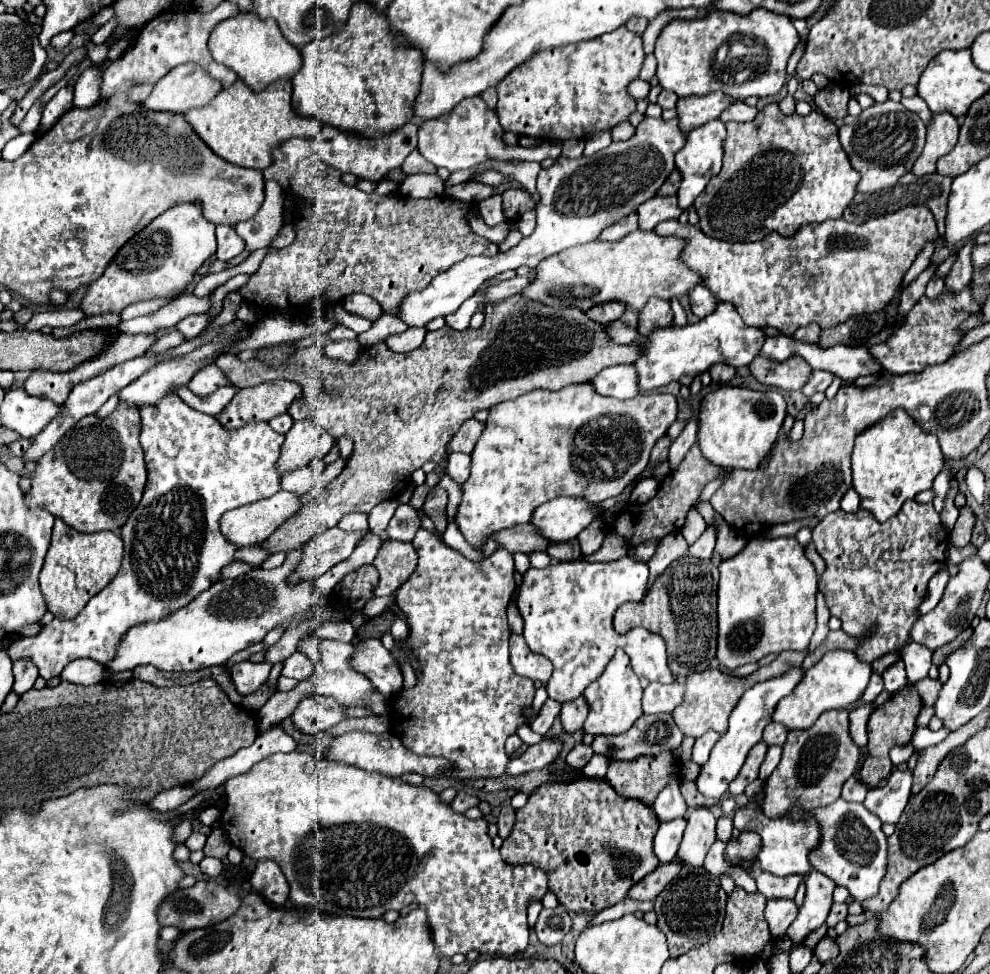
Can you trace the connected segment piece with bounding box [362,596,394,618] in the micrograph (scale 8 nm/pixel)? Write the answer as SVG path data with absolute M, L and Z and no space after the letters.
M388 596L388 598L374 598L374 600L370 600L370 602L362 608L362 614L364 614L366 618L374 618L374 616L382 614L392 602L394 602L394 596Z

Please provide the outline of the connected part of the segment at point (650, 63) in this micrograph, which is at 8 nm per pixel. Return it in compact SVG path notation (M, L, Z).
M648 54L644 58L644 64L642 64L640 80L650 80L654 74L656 74L656 58L654 58L654 54Z

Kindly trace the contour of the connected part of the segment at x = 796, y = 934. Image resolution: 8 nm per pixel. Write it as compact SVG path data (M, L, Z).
M812 870L806 876L806 888L806 900L800 908L800 914L786 932L792 942L804 942L810 932L818 930L824 924L832 906L832 892L836 884L828 876Z

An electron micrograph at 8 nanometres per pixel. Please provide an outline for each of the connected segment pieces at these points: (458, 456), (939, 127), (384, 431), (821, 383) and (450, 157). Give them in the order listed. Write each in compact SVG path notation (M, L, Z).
M450 452L450 456L448 456L448 474L458 484L464 484L470 476L470 454Z
M940 112L932 116L932 122L928 126L928 134L926 134L926 146L922 156L916 160L912 174L914 176L926 176L936 172L936 162L940 156L948 154L956 140L958 140L958 122L954 116L950 116L948 112Z
M516 294L502 302L496 302L492 308L488 306L486 320L480 330L466 328L464 332L458 332L444 326L440 330L428 332L424 344L406 354L396 354L388 350L384 342L380 342L376 346L364 348L356 362L346 364L346 362L334 362L326 358L322 346L310 346L310 348L300 348L292 356L290 364L280 368L266 368L256 358L248 362L240 362L236 354L222 354L216 360L216 366L222 372L226 372L226 378L234 386L238 388L258 386L274 378L296 380L308 396L312 422L326 428L334 438L346 434L354 440L354 452L348 458L340 476L334 478L334 482L330 482L330 486L326 488L314 486L310 490L310 498L308 494L304 494L302 500L306 500L306 504L302 504L302 512L286 520L286 524L282 524L278 532L274 532L268 540L262 542L262 548L266 548L270 554L276 552L288 554L300 544L304 544L306 540L310 540L318 530L336 526L344 514L348 512L368 514L376 504L396 498L412 482L410 480L412 472L418 470L424 462L432 460L436 466L444 464L446 460L444 446L458 432L462 422L466 418L472 418L478 410L488 410L500 402L514 400L538 388L560 390L568 384L590 382L600 370L608 366L630 364L640 356L638 350L640 346L636 342L628 346L608 342L604 326L592 322L578 308L550 308L540 302L522 300L522 296Z
M814 370L812 376L810 376L810 380L808 380L808 384L802 388L802 392L804 392L804 396L810 398L814 392L824 392L832 384L832 380L834 380L834 374L832 372Z
M470 98L460 102L452 114L442 116L438 120L424 122L418 130L418 150L420 154L430 160L436 168L448 168L450 172L466 170L478 162L484 162L488 158L503 161L535 161L541 162L546 158L557 158L561 155L562 144L560 142L543 141L541 146L533 148L533 156L528 156L528 149L522 146L506 146L502 142L502 126L498 122L498 116L494 110L490 110L482 98Z

